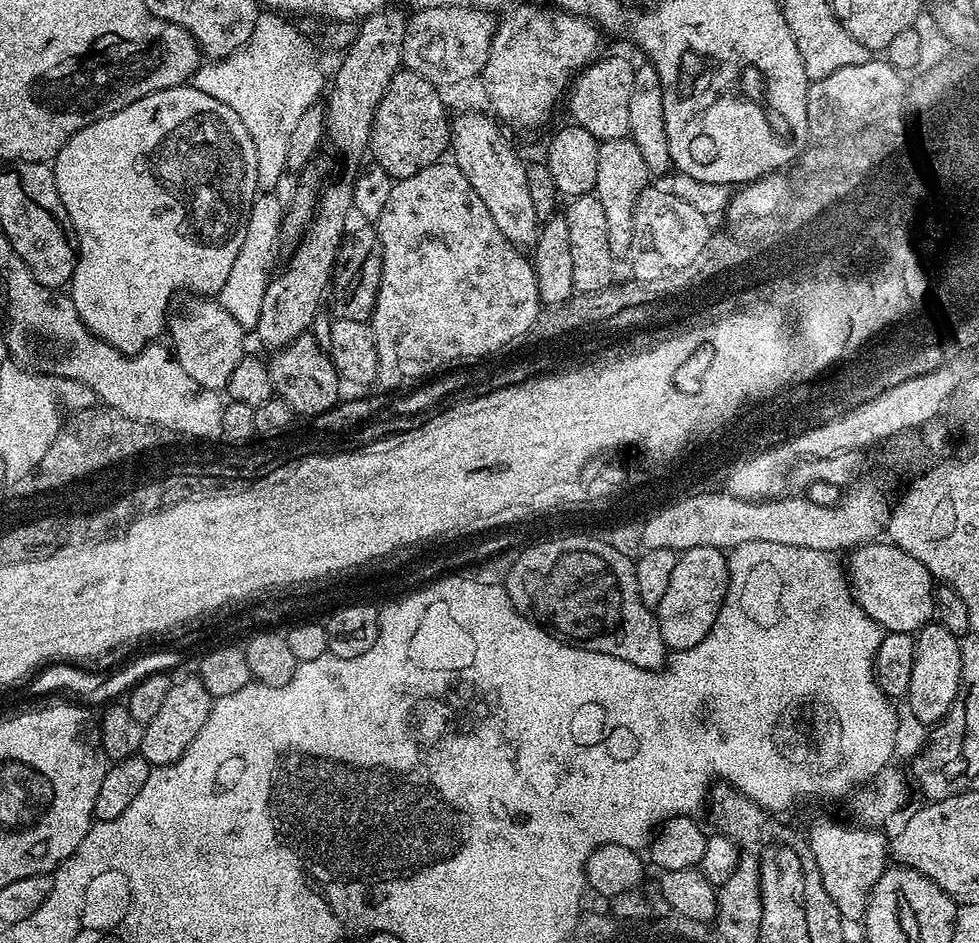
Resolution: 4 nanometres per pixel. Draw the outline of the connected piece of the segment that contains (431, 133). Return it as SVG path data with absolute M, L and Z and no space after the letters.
M399 70L390 78L382 100L378 102L369 134L367 151L386 174L405 180L418 170L437 163L450 148L450 115L444 109L437 85L407 70Z

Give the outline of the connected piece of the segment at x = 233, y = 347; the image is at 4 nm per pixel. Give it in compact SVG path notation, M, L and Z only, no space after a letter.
M188 294L180 299L171 305L166 321L166 336L172 339L171 351L182 370L186 370L186 374L190 374L198 386L206 386L211 392L219 393L227 389L230 374L234 374L234 366L238 366L238 362L242 362L246 355L245 329L216 298Z

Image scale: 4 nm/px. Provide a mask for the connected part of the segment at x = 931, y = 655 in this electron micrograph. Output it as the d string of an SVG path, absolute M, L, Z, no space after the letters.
M929 622L915 633L916 653L914 671L910 673L910 690L906 697L912 716L920 724L935 726L950 710L958 694L958 682L962 674L960 637L955 636L939 622Z

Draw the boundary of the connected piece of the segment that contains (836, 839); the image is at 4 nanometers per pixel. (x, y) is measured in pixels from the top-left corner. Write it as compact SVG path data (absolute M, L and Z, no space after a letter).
M820 816L806 831L808 849L812 852L814 862L818 866L818 874L822 878L822 886L826 886L826 894L830 894L830 902L840 911L845 921L863 921L864 911L868 905L870 894L882 878L885 868L890 864L890 844L884 840L883 831L872 826L851 826L847 828L828 816Z

